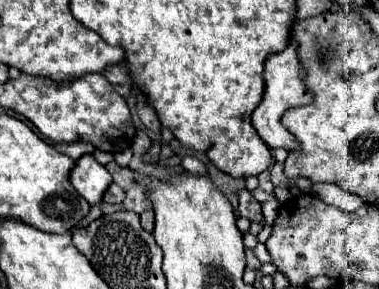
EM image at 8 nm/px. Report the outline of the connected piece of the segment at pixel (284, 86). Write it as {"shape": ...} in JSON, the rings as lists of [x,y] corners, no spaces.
{"shape":[[[290,37],[290,41],[288,41],[284,51],[270,53],[268,59],[266,59],[266,65],[264,65],[264,85],[266,85],[264,87],[264,97],[262,97],[260,105],[254,109],[254,113],[252,113],[252,125],[256,127],[258,135],[262,137],[262,141],[270,149],[276,149],[276,147],[284,147],[288,151],[298,149],[296,139],[292,137],[292,133],[286,131],[280,125],[280,117],[286,113],[286,109],[312,103],[314,95],[306,89],[302,73],[304,73],[304,69],[302,69],[302,63],[298,59],[298,43],[294,41],[294,37]]]}

